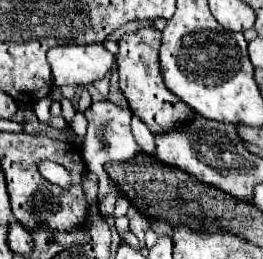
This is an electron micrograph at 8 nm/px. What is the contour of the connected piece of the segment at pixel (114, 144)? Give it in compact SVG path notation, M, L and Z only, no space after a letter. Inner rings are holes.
M100 101L100 103L92 103L86 111L84 111L86 119L88 119L88 133L84 137L84 161L86 167L90 171L94 171L98 175L99 189L98 202L100 202L110 191L111 180L102 169L102 165L106 161L128 161L134 155L138 155L142 149L136 145L132 133L130 133L130 109L122 109L118 105L112 105L108 101Z

